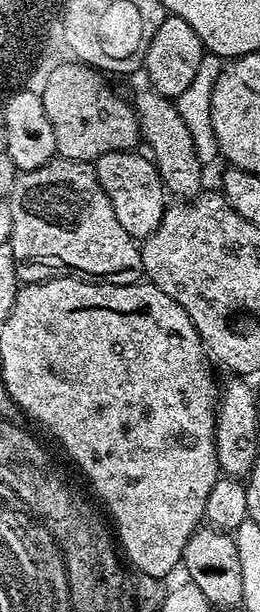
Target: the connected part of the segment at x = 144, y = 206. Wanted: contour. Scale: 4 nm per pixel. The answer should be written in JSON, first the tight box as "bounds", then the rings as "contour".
{"bounds":[95,149,167,241],"contour":[[[133,149],[103,153],[95,160],[95,170],[103,193],[107,193],[107,201],[111,201],[111,209],[115,209],[115,217],[119,217],[119,225],[127,229],[130,237],[143,241],[159,229],[167,206],[167,192],[152,158],[137,153]]]}

